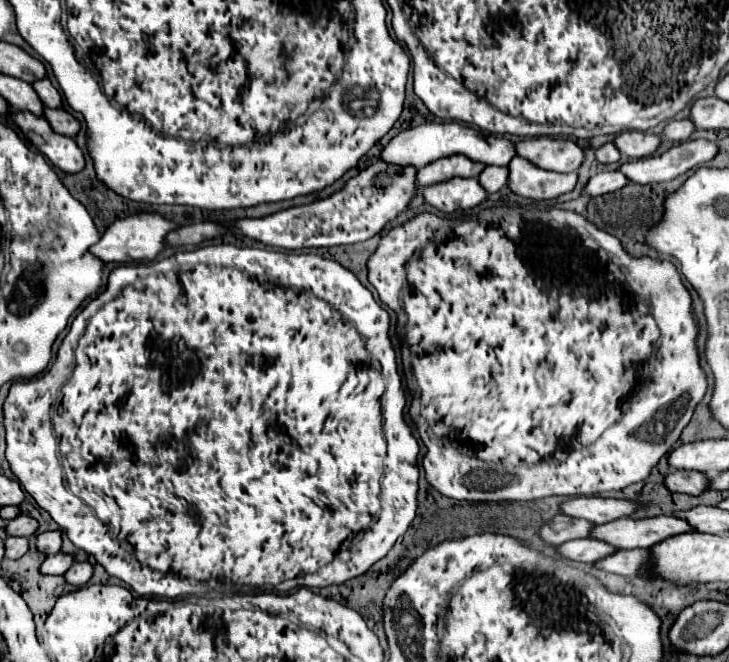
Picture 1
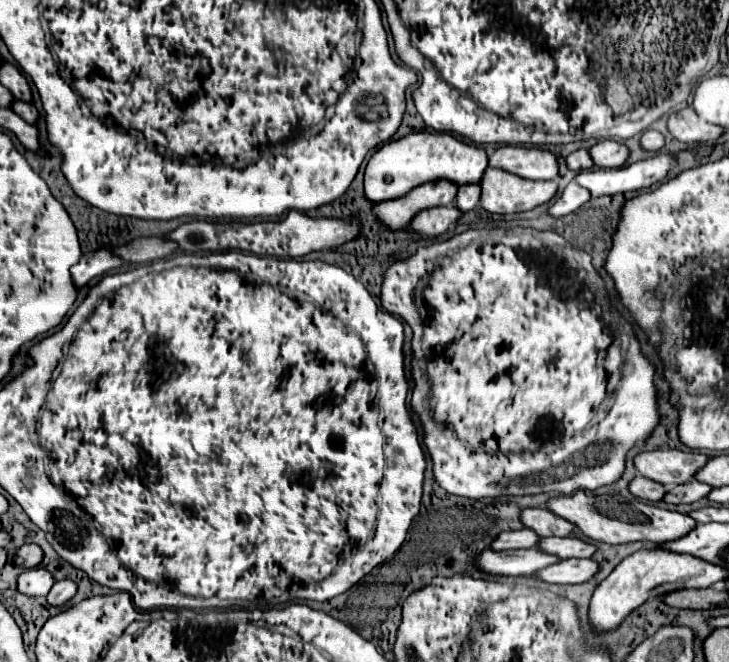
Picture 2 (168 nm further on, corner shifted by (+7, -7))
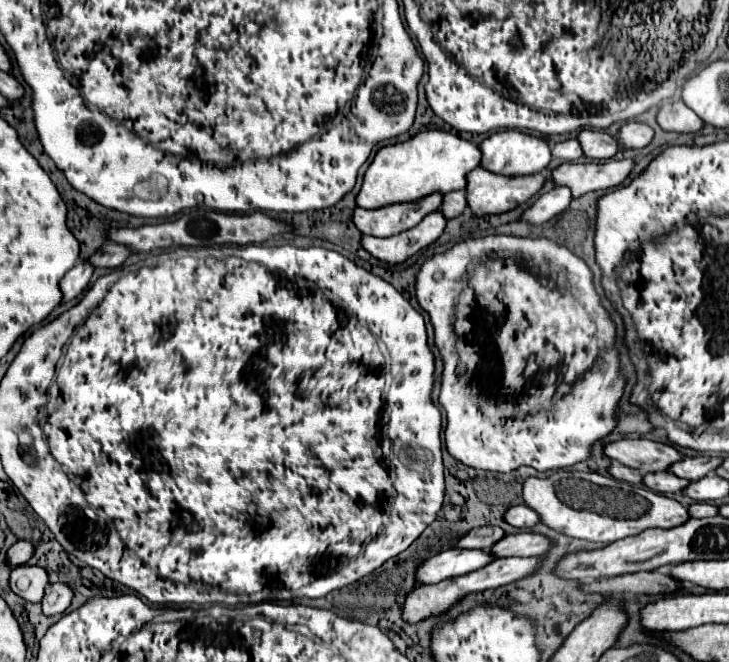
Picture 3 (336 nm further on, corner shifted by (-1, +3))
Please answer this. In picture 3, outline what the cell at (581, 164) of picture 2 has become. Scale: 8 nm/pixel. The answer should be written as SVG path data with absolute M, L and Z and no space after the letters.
M569 139L569 141L557 143L553 147L553 157L563 159L563 161L581 161L583 159L583 149L579 147L577 139Z

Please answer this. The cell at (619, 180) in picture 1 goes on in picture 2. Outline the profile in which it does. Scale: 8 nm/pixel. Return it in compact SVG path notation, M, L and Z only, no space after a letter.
M569 183L565 187L565 191L559 195L559 199L547 209L547 215L551 215L551 217L569 215L571 211L575 211L577 207L587 203L587 199L591 199L591 195L587 195L587 191L583 191L583 187L579 187L577 183Z

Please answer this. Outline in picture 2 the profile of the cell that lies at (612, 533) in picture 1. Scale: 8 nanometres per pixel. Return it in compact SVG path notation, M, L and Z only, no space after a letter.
M545 537L539 539L537 549L549 555L555 555L559 559L569 559L569 557L591 557L595 553L595 547L583 539L577 537Z

